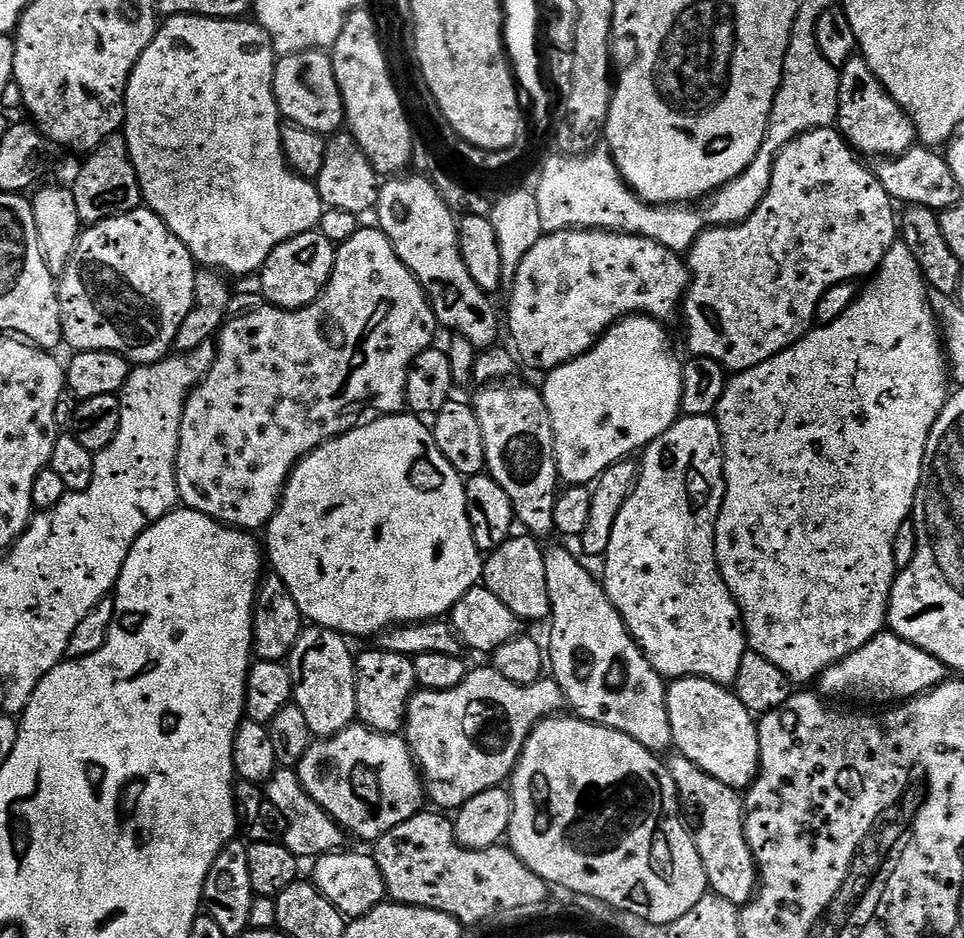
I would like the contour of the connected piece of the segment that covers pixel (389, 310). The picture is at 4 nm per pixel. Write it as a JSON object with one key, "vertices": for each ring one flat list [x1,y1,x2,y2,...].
{"vertices":[[361,227,350,239,344,241,336,249,336,261,330,282,322,290,322,294,312,304,305,308,274,308,261,306,249,311,233,315,225,323,215,337,216,357,212,368,205,374,203,380,192,389,188,401,184,404,182,426,180,427,180,441,176,455,176,485,180,491,179,503,185,508,193,508,196,512,206,514,210,518,238,528,249,534,255,533,255,528,267,529,284,494,284,485,288,483,292,469,314,449,332,440,335,436,346,434,350,430,368,424,372,420,379,420,382,416,395,416,403,413,406,408,404,395,406,394,406,378,414,358,426,349,433,347,432,340,438,333,436,315,428,305,428,296,424,288,414,278,414,274,401,262,390,238,380,231,379,227]]}

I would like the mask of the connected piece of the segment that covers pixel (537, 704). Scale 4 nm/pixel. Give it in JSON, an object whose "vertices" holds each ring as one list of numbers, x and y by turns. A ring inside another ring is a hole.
{"vertices":[[491,666,473,667,462,683,445,692,417,691,408,703,402,735,420,769,427,799,431,803,433,800,437,809,459,810,466,802,470,802,470,798,474,798,474,794,501,787,515,772,520,751,530,734,543,720,559,713,565,704,564,692,556,680,542,678,533,684,519,684,510,682,510,678,502,678,502,674,498,674]]}

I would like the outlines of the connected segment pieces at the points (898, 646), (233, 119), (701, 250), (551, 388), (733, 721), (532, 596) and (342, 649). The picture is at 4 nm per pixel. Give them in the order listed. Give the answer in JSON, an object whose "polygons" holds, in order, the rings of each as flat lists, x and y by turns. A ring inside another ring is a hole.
{"polygons":[[[885,630,877,634,862,650,854,650,844,660,830,665,818,677,819,691,825,697,845,696,848,700,865,700,876,706,892,706,897,702,907,702,913,696,920,696,943,684,946,679,944,664,926,650,906,642,895,632]],[[170,16,157,27,156,37,146,46,142,58,134,66,128,79,128,89,124,95,124,126,122,134,128,143,128,153,134,170,138,174,140,189,144,195,143,203,166,222,168,229,188,247,190,254,208,270,219,270,232,276,248,276,259,273,261,266,270,258,270,254,282,242,298,234,313,231,324,217,326,205,320,192,309,181,293,172,288,160,284,157,280,130,282,117,276,105,274,94,274,74,276,73,277,49,264,29,247,19,215,20,209,16]],[[835,127,830,128,815,128,813,132,804,132,798,138,794,138,791,142,781,150,778,154,778,158,774,162,772,167,772,177,770,178,770,190,762,198,762,202,758,206,758,210,754,210,754,214,750,214,750,218,746,218,740,224,734,224,727,228,710,228,705,230,704,233,699,236,696,241,692,244,691,248,688,249,686,253,686,263,688,265,688,275,690,277,688,282,688,291,684,294,684,299,682,301,682,317,684,316,684,328,688,331,688,348,689,353,692,356,701,356,702,358,710,358,714,362,721,364,725,370,729,373,735,374,738,372,745,372,750,370,754,366,758,366,762,362,766,362,770,358,774,358,774,354,778,354,782,350,786,350,791,346,791,344,797,344,803,336,807,336,810,329,813,327,816,318,816,307,818,302,822,298,822,294,826,294,826,290,830,290,834,286,839,284,847,284,849,282,856,282,859,276,864,276,863,278,868,278,875,273,876,269,879,268,880,263,886,258,886,254,890,250,890,246,897,243,898,240,898,212,897,209,892,209,894,207,894,201,890,194,886,194,886,190,882,186,882,182,878,182,875,171,871,167,867,168,864,164,859,164,857,153,854,151,851,144,840,135,839,131]],[[626,316,590,351,545,375,542,391,556,435,556,465,565,485,591,485,605,468,647,448,676,423,681,415,682,364,676,361,664,328,650,316]],[[698,676,673,679,666,691,675,751,718,782,737,790,747,789,760,770,760,730,753,713,738,702,735,691]],[[516,534,502,546,498,546,498,550,487,553,484,562,483,587,491,590,494,598,501,600,521,622,528,622,528,620,547,621,552,614,552,603,548,597,548,587,546,586,545,549,543,547,540,548,540,544,541,541,539,539,527,534]],[[308,626,301,631,298,642,288,655,286,667,292,679,292,700,302,710,306,726,310,726,313,737,336,736,344,728,353,727,356,714,356,656,348,649,349,641,339,632,328,628]]]}

